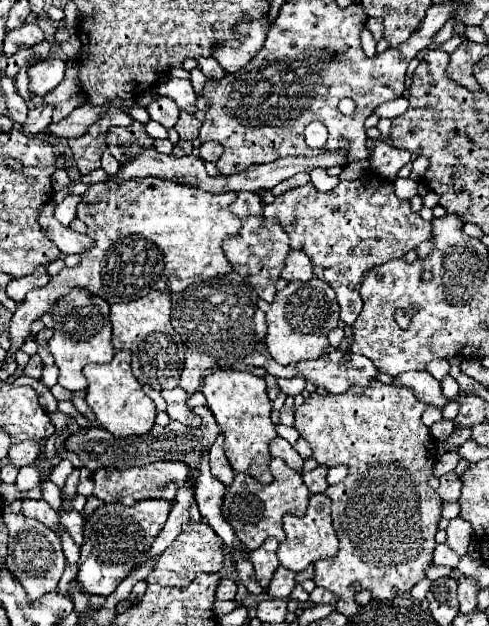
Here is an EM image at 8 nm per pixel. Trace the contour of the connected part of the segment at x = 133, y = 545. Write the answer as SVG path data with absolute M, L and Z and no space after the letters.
M162 499L140 501L134 505L122 503L104 503L90 517L86 517L84 525L84 545L80 553L78 565L78 585L86 593L110 595L116 591L120 581L128 577L138 559L150 551L154 539L162 531L166 517L170 513L170 503Z

